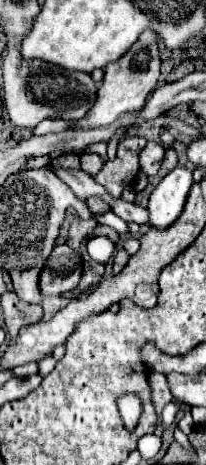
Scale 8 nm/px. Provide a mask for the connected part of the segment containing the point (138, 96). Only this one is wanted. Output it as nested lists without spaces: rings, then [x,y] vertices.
[[[143,30],[139,40],[127,50],[125,56],[121,56],[117,62],[105,66],[105,78],[99,88],[97,104],[89,110],[89,114],[85,118],[75,120],[73,130],[107,126],[113,120],[117,120],[117,116],[121,116],[123,112],[141,108],[157,86],[159,68],[161,68],[161,54],[159,54],[159,46],[157,46],[157,34],[153,30]]]

